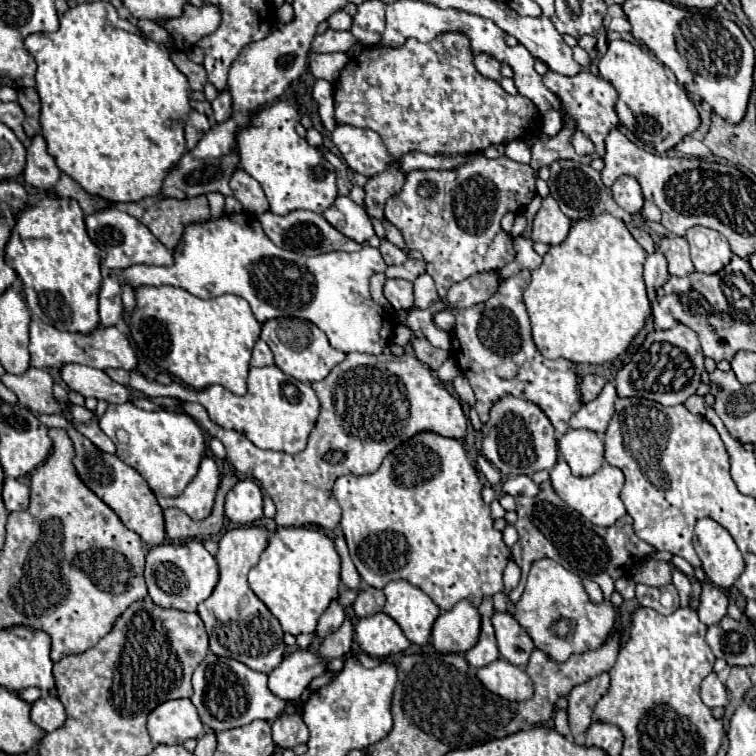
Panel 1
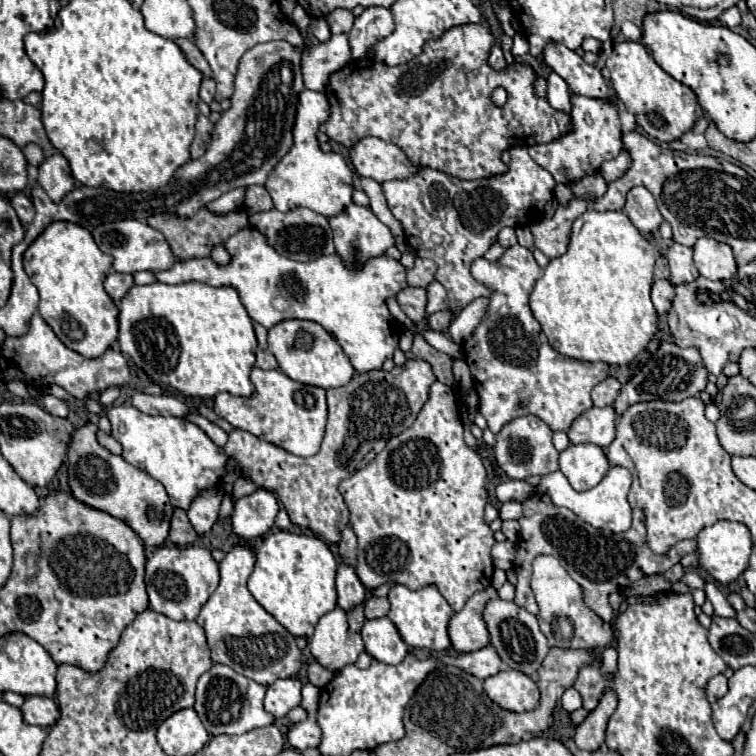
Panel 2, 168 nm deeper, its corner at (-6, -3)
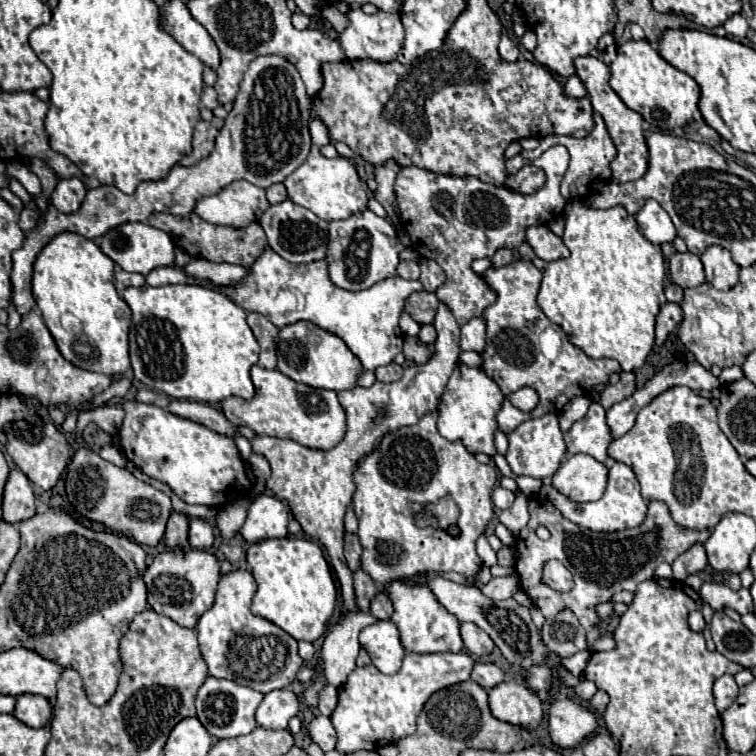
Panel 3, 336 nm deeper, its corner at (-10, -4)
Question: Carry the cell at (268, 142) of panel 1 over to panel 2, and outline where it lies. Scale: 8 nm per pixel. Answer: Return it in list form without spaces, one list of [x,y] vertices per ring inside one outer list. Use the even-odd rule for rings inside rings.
[[[302,91],[296,119],[292,127],[292,147],[290,151],[280,159],[280,163],[272,169],[272,173],[266,179],[266,191],[270,193],[274,207],[282,213],[288,213],[296,207],[308,207],[324,217],[338,215],[346,205],[352,203],[352,173],[338,153],[324,153],[318,147],[318,127],[330,117],[330,105],[326,101],[324,93],[318,91]]]

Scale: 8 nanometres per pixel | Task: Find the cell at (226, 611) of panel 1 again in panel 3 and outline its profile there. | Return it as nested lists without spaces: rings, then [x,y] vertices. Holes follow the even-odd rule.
[[[234,570],[220,578],[214,606],[206,610],[198,624],[198,646],[208,666],[210,676],[232,680],[240,686],[248,686],[256,692],[272,692],[290,686],[296,680],[296,672],[304,666],[298,656],[296,640],[284,630],[278,630],[272,622],[256,618],[250,612],[250,602],[256,592],[256,582],[250,572]]]

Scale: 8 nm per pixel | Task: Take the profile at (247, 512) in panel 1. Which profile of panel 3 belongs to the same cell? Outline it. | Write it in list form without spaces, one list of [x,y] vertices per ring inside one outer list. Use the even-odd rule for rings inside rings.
[[[262,494],[248,508],[248,518],[240,534],[248,544],[254,544],[266,538],[286,538],[288,520],[290,520],[290,508],[282,500],[270,494]]]

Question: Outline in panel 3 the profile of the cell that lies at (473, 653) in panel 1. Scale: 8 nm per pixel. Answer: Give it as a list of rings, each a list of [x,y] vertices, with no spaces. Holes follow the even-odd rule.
[[[478,662],[472,670],[472,680],[478,682],[484,690],[490,690],[494,688],[496,684],[500,684],[504,680],[504,670],[496,664],[484,664],[484,662]]]

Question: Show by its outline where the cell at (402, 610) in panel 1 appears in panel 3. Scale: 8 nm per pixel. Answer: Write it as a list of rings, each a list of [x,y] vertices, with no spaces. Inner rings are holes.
[[[390,582],[388,596],[394,604],[392,622],[400,632],[400,642],[406,652],[416,654],[436,654],[436,652],[460,652],[464,648],[464,642],[460,638],[460,622],[442,606],[438,606],[438,600],[430,590],[412,588],[402,582]]]

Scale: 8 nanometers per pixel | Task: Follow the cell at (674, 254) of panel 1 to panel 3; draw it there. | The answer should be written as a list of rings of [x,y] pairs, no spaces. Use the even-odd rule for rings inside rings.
[[[676,252],[668,260],[668,270],[670,270],[670,280],[680,288],[694,288],[706,282],[702,262],[692,252],[686,252],[686,254]]]

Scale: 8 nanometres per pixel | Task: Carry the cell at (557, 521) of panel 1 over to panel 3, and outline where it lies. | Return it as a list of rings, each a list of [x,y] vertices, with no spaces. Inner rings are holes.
[[[532,496],[528,500],[528,512],[530,520],[522,528],[516,548],[520,552],[520,560],[516,562],[516,570],[520,574],[522,590],[528,594],[532,604],[540,608],[540,612],[546,618],[556,616],[562,610],[570,610],[578,622],[586,630],[588,646],[600,636],[600,618],[596,616],[594,608],[600,602],[608,602],[612,594],[620,590],[636,590],[638,582],[644,582],[646,578],[654,576],[654,570],[658,564],[668,562],[672,564],[682,552],[686,552],[694,542],[706,542],[712,534],[712,528],[704,530],[688,530],[678,526],[666,502],[652,500],[648,504],[648,516],[646,522],[638,528],[622,530],[622,532],[592,532],[584,530],[570,520],[566,520],[554,504],[544,496]],[[544,526],[550,532],[548,540],[540,540],[536,536],[536,528]],[[548,560],[560,560],[574,576],[576,586],[566,593],[557,593],[542,581],[542,568]]]

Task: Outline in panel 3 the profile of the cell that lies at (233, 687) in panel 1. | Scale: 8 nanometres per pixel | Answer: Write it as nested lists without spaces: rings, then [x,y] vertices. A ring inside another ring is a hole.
[[[206,678],[202,688],[198,690],[196,698],[196,712],[202,726],[216,738],[234,738],[242,734],[250,734],[256,728],[254,722],[254,710],[258,708],[258,702],[262,702],[262,694],[256,690],[250,690],[246,686],[238,686],[230,680],[222,678]]]

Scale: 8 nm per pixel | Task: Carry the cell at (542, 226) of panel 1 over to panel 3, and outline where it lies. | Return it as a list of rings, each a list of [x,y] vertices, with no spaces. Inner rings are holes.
[[[532,226],[530,230],[526,230],[526,242],[532,246],[534,254],[544,262],[554,262],[570,256],[562,238],[558,238],[546,226]]]

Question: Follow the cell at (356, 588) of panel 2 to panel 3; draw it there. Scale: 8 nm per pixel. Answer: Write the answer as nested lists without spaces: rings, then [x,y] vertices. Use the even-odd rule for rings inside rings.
[[[344,532],[344,556],[350,570],[354,570],[354,566],[360,566],[360,554],[362,554],[362,546],[358,536]]]

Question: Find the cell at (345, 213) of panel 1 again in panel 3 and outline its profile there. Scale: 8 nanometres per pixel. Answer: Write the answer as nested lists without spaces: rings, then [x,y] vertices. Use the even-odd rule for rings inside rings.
[[[364,210],[360,214],[354,214],[346,220],[330,222],[330,238],[328,238],[328,250],[326,250],[326,264],[330,280],[344,290],[366,290],[374,286],[378,280],[396,276],[396,266],[400,262],[400,252],[404,246],[400,244],[396,230],[386,218],[376,216],[370,210]]]

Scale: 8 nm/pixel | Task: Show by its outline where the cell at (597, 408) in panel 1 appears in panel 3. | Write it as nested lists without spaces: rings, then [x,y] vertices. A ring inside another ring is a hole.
[[[592,402],[588,414],[582,420],[576,420],[572,428],[564,434],[566,452],[572,454],[590,454],[598,462],[604,462],[608,456],[608,446],[612,442],[610,428],[606,426],[606,410]]]

